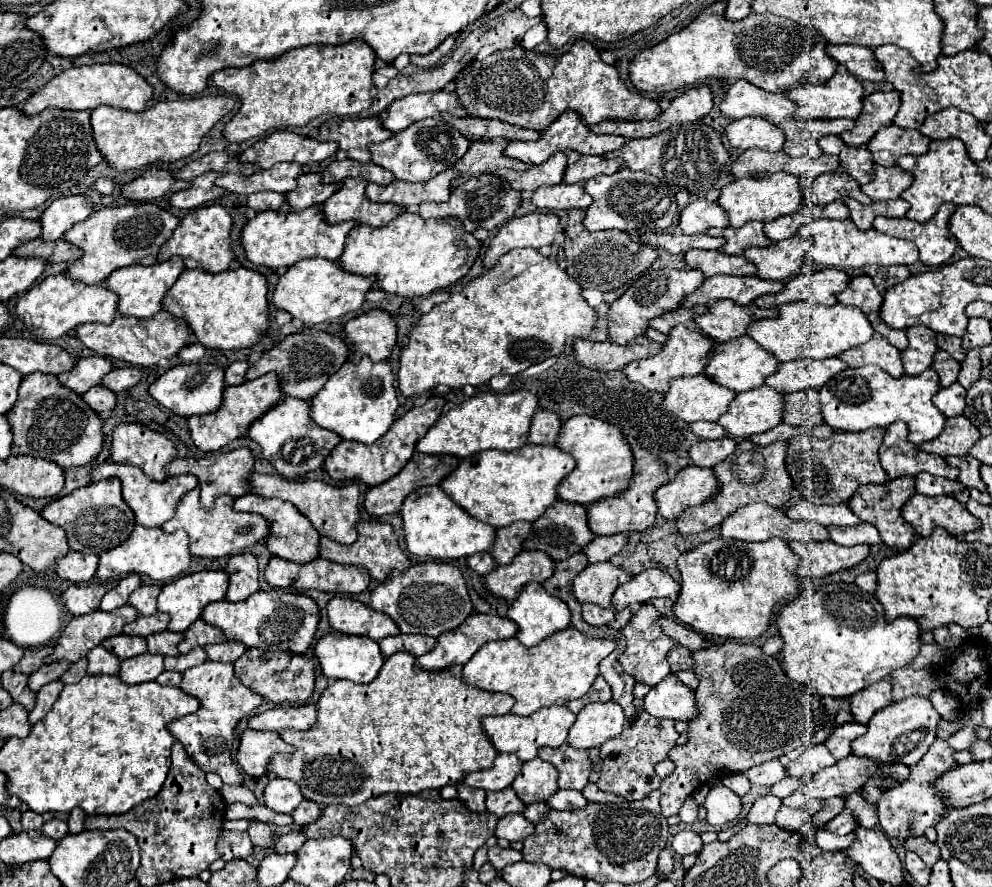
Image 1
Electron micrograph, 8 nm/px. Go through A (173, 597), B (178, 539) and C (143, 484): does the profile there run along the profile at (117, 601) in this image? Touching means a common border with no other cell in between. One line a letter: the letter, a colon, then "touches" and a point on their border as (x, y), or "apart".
A: apart
B: touches (130, 574)
C: apart

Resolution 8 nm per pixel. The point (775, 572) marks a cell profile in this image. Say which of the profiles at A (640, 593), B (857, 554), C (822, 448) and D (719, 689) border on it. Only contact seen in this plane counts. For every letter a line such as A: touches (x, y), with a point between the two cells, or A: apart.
A: touches (679, 591)
B: touches (796, 557)
C: apart
D: touches (738, 640)

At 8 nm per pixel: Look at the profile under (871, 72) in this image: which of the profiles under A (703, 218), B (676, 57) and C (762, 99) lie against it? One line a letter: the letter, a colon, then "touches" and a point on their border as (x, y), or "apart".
A: apart
B: touches (831, 58)
C: apart

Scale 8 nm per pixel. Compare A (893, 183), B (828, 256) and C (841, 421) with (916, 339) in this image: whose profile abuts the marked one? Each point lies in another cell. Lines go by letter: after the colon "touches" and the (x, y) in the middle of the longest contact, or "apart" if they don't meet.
A: apart
B: apart
C: touches (917, 374)

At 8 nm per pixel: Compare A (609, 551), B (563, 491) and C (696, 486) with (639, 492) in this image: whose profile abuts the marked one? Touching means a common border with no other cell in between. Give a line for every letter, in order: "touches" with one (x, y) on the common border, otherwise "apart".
A: touches (611, 534)
B: touches (630, 478)
C: touches (656, 490)

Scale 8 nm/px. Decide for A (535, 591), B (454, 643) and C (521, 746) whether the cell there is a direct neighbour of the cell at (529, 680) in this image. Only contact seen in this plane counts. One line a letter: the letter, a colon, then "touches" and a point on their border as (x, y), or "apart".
A: touches (542, 640)
B: touches (484, 644)
C: touches (536, 710)

